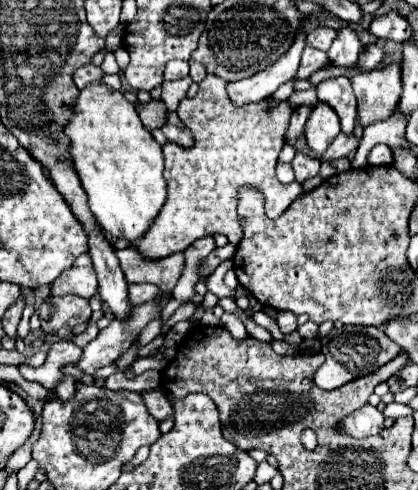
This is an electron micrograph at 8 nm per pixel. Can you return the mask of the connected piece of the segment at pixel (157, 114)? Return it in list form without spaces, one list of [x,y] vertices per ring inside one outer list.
[[[150,100],[148,104],[136,104],[136,110],[140,114],[140,120],[144,124],[144,128],[148,132],[160,128],[164,124],[164,112],[166,112],[166,106],[162,100]]]

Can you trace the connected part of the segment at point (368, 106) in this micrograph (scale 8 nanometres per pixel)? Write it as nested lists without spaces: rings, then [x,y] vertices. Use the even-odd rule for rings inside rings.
[[[388,64],[370,72],[352,76],[354,94],[358,98],[358,118],[364,124],[384,120],[396,110],[402,96],[402,66]]]

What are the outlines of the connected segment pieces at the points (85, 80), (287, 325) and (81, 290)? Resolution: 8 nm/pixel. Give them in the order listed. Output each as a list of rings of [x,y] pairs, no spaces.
[[[88,64],[88,66],[78,68],[78,70],[74,72],[74,84],[76,84],[78,88],[84,88],[84,86],[90,84],[90,82],[100,82],[102,76],[104,76],[102,68],[98,68],[98,66],[94,66],[94,64]]]
[[[278,312],[276,322],[278,322],[278,326],[280,326],[280,330],[282,330],[284,336],[290,334],[290,332],[294,332],[296,326],[298,326],[298,324],[296,324],[296,316],[294,316],[292,312]]]
[[[82,254],[76,258],[76,264],[68,270],[64,270],[54,282],[52,282],[52,296],[64,296],[64,294],[76,294],[82,298],[92,298],[98,288],[96,272],[90,260],[90,254]]]

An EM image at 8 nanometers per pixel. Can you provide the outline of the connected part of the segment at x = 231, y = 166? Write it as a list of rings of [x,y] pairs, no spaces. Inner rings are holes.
[[[208,74],[200,82],[198,94],[192,100],[184,98],[178,104],[176,114],[182,120],[182,124],[192,132],[194,144],[188,148],[180,144],[164,144],[164,158],[166,158],[164,178],[168,182],[168,200],[160,210],[160,218],[156,218],[156,224],[148,228],[148,236],[144,236],[140,244],[136,244],[140,254],[146,258],[164,258],[164,256],[182,252],[194,240],[204,236],[214,236],[214,234],[224,234],[230,240],[230,244],[238,246],[242,228],[238,222],[236,206],[238,206],[238,192],[240,188],[244,188],[244,184],[252,186],[264,196],[268,218],[278,218],[304,192],[298,182],[280,184],[276,178],[276,162],[282,146],[286,144],[284,136],[288,130],[288,122],[294,112],[294,106],[290,106],[288,100],[282,100],[282,102],[276,102],[276,106],[272,108],[270,106],[272,98],[264,98],[260,102],[252,102],[246,106],[234,106],[232,100],[228,100],[226,86],[228,82],[224,78]]]

